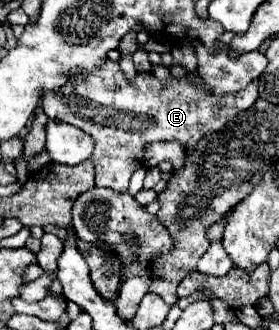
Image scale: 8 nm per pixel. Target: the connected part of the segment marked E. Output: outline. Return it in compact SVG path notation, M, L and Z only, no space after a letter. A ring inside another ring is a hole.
M107 60L99 70L91 72L91 74L79 74L65 88L71 88L71 96L65 98L65 94L61 96L61 92L57 92L57 94L49 94L43 100L45 114L51 120L69 122L69 124L73 124L77 128L79 128L79 114L81 114L81 118L85 120L83 130L87 134L91 134L93 140L95 140L95 150L91 154L91 160L95 164L95 184L111 188L111 190L121 192L121 194L127 192L131 174L141 166L141 162L143 162L143 148L145 148L147 142L179 140L185 150L193 150L197 146L197 142L201 140L201 136L223 128L229 118L233 118L241 110L247 110L249 106L253 106L255 100L259 98L257 82L251 82L251 86L247 86L241 92L223 94L223 96L209 94L199 82L189 80L189 78L173 78L173 82L169 86L161 88L161 82L153 74L137 74L135 82L129 84L125 80L119 64L111 62L111 60Z

